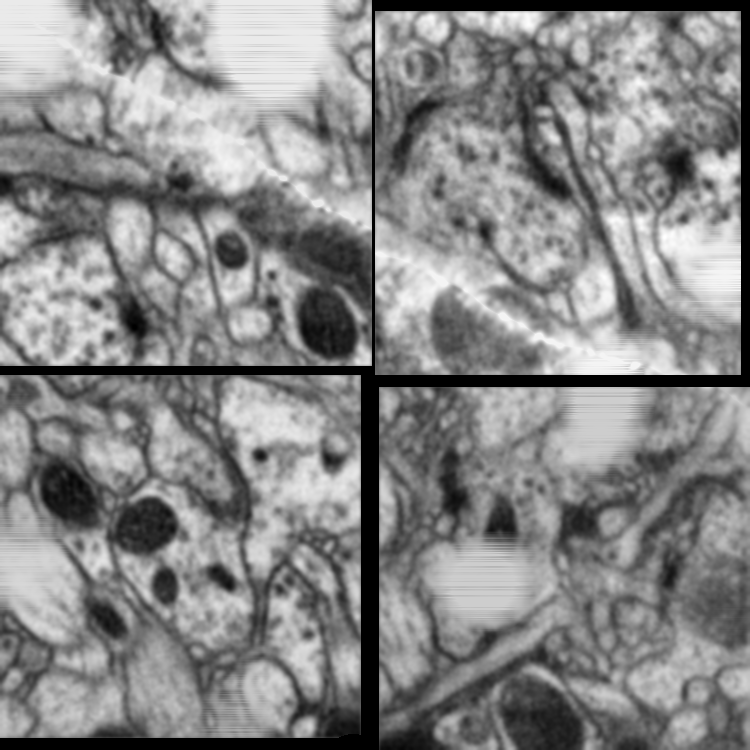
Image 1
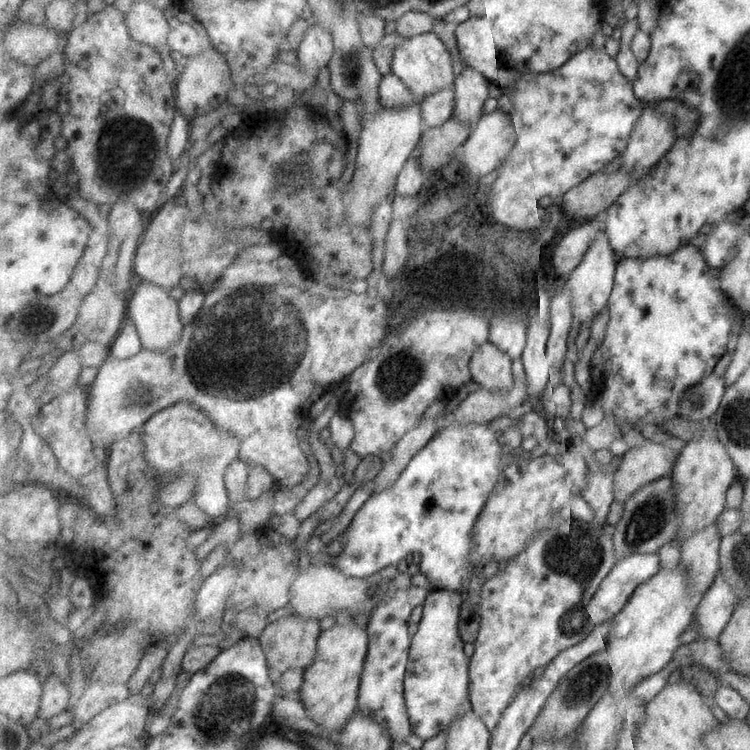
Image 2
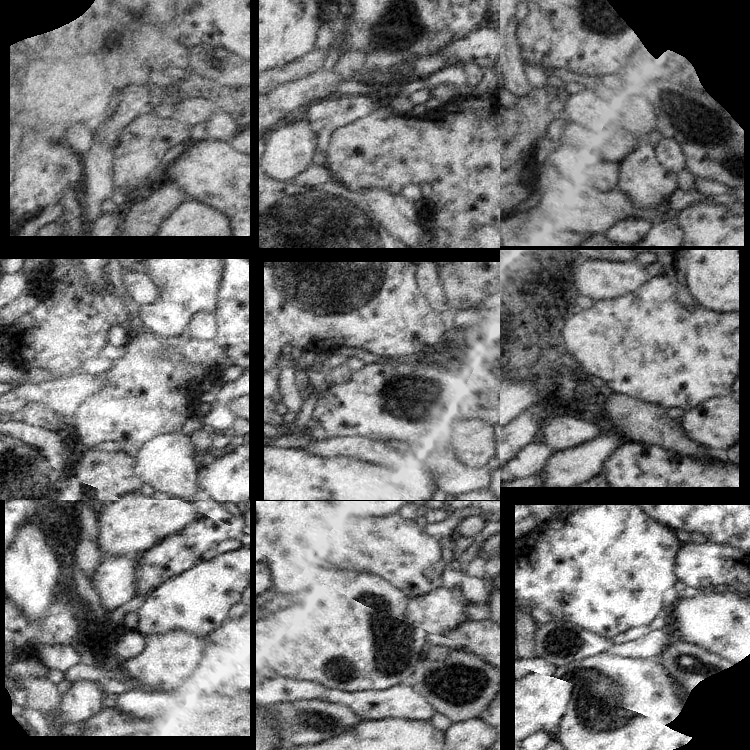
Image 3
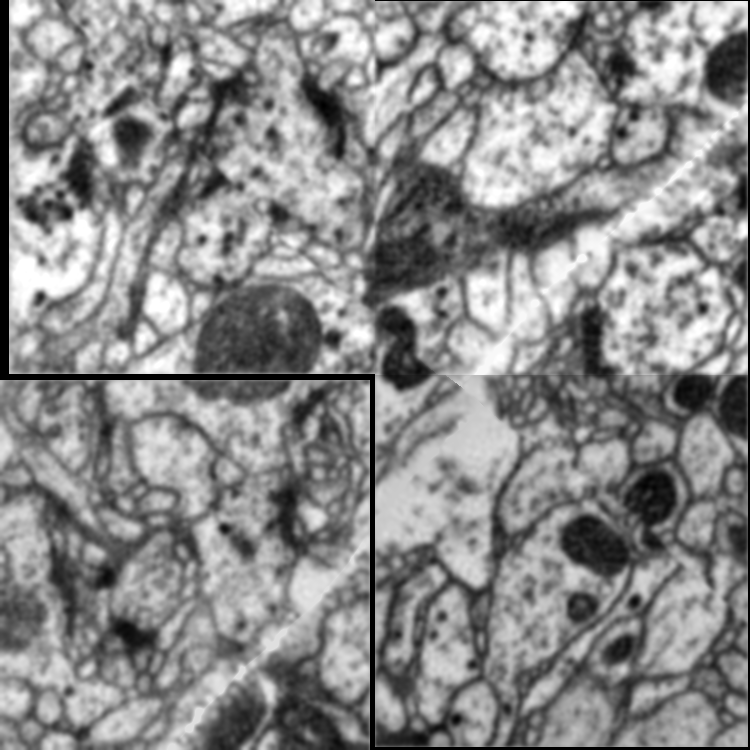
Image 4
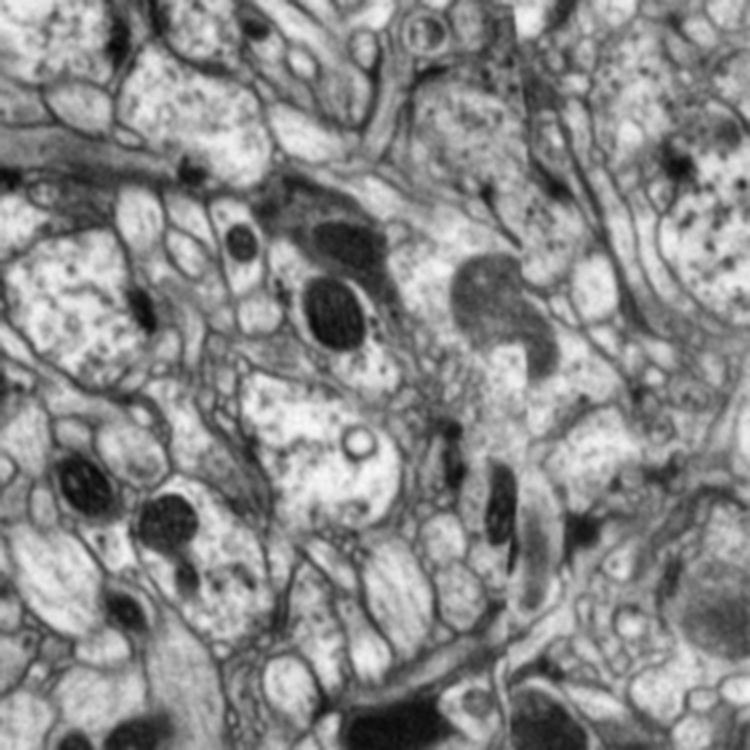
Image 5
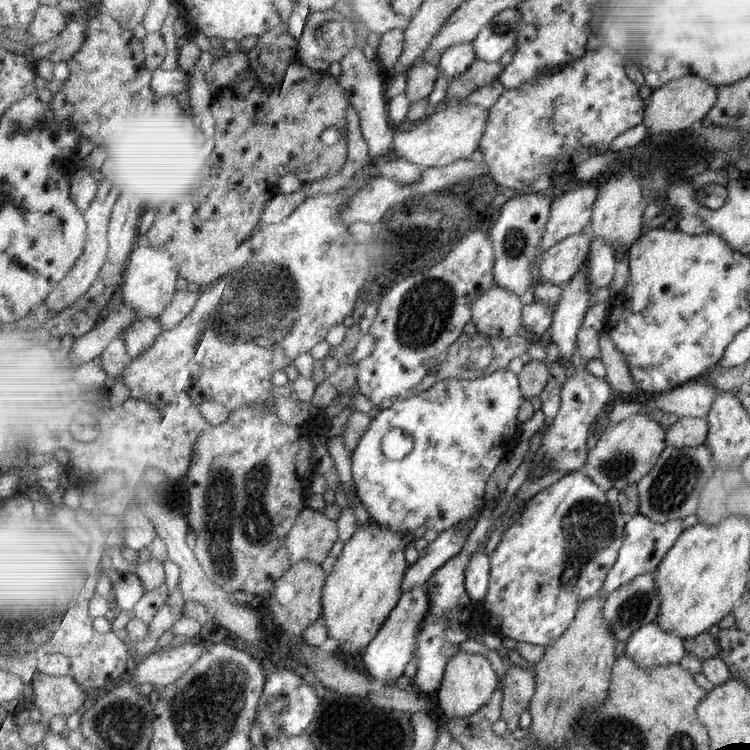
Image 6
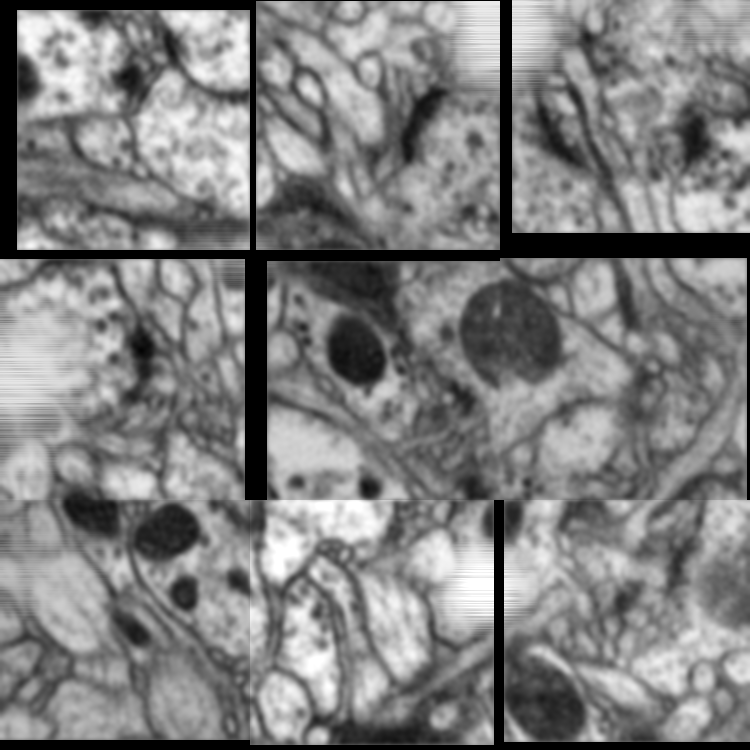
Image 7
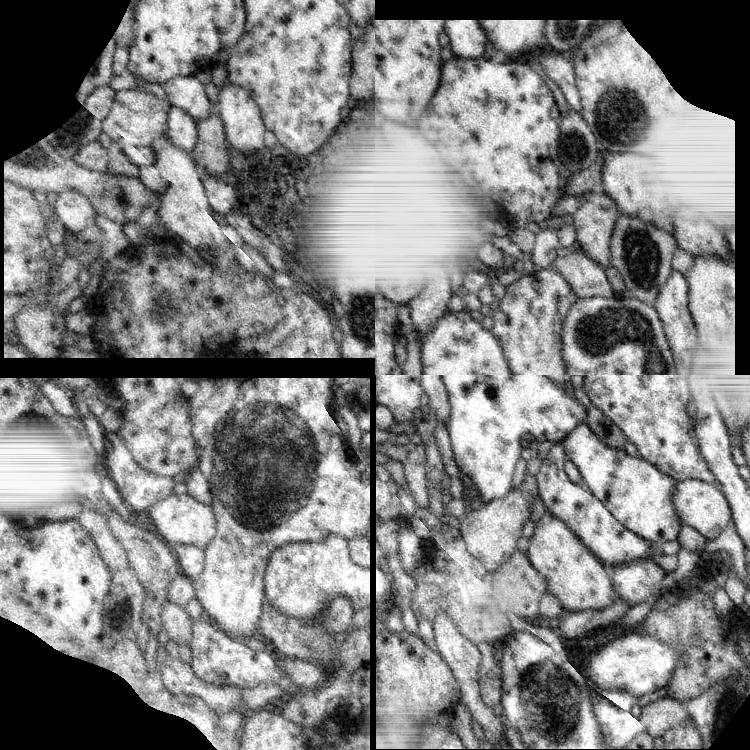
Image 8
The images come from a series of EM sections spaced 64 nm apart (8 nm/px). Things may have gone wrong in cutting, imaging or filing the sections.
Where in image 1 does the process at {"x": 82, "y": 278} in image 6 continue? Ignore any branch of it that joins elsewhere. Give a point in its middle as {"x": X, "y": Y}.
{"x": 641, "y": 214}

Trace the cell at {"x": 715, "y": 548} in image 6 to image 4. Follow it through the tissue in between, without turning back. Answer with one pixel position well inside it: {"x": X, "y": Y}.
{"x": 695, "y": 609}

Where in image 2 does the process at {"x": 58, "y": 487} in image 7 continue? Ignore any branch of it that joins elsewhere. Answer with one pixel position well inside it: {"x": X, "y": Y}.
{"x": 651, "y": 520}

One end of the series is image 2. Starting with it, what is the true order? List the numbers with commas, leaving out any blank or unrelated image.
2, 8, 3, 4, 7, 1, 5, 6

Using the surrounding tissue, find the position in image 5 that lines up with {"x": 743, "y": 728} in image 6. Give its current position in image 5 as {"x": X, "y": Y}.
{"x": 12, "y": 726}

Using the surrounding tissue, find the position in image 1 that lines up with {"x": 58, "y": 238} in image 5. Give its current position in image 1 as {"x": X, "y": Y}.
{"x": 48, "y": 243}

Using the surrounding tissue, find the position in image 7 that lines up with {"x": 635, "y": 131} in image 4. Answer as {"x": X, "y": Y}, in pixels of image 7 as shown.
{"x": 112, "y": 143}

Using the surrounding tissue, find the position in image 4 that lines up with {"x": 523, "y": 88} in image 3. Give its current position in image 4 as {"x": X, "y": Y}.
{"x": 252, "y": 57}

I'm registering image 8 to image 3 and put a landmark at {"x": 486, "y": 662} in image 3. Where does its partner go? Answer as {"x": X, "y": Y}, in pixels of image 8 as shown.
{"x": 610, "y": 228}

